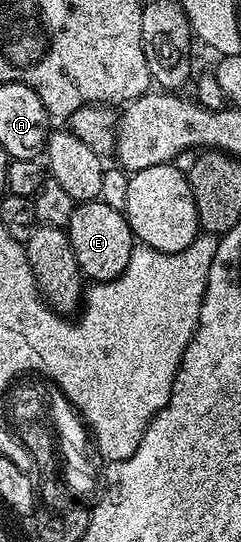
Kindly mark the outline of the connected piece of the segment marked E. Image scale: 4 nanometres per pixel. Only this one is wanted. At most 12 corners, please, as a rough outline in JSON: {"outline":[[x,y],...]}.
{"outline":[[75,203],[68,235],[78,271],[115,280],[136,246],[123,209]]}

